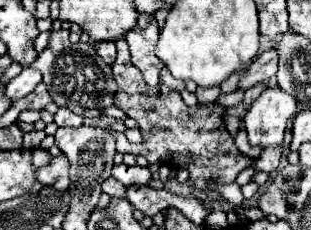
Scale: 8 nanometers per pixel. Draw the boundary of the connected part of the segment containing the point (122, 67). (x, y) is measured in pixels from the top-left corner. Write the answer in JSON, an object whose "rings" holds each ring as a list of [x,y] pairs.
{"rings":[[[120,39],[116,41],[116,47],[118,47],[118,59],[116,63],[112,65],[112,73],[114,73],[114,79],[118,83],[118,91],[116,91],[116,99],[114,99],[114,105],[118,109],[122,109],[128,117],[134,117],[140,125],[140,133],[144,137],[144,143],[140,145],[140,155],[144,155],[150,163],[166,163],[170,167],[182,167],[182,169],[188,169],[190,171],[190,183],[204,191],[210,199],[220,199],[220,195],[212,189],[206,187],[206,181],[212,179],[214,183],[234,183],[236,175],[246,169],[252,159],[246,157],[244,153],[238,151],[238,147],[234,145],[234,139],[232,135],[226,131],[224,123],[222,123],[222,113],[224,113],[224,107],[220,107],[218,103],[208,103],[208,105],[196,105],[196,107],[186,107],[186,103],[182,101],[180,93],[176,91],[170,91],[166,85],[156,85],[156,87],[148,87],[144,83],[144,79],[140,77],[140,71],[130,63],[130,53],[128,53],[128,43],[126,39]]]}

